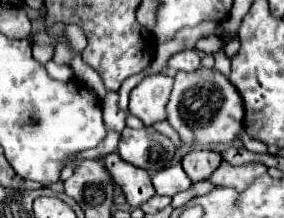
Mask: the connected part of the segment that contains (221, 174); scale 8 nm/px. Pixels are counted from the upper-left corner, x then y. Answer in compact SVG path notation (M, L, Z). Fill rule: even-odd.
M223 161L219 165L219 169L209 177L209 181L215 185L225 185L225 187L233 187L237 191L245 191L245 187L255 177L259 177L263 173L265 173L265 165L261 165L261 163L249 163L249 165L233 167L227 161Z

